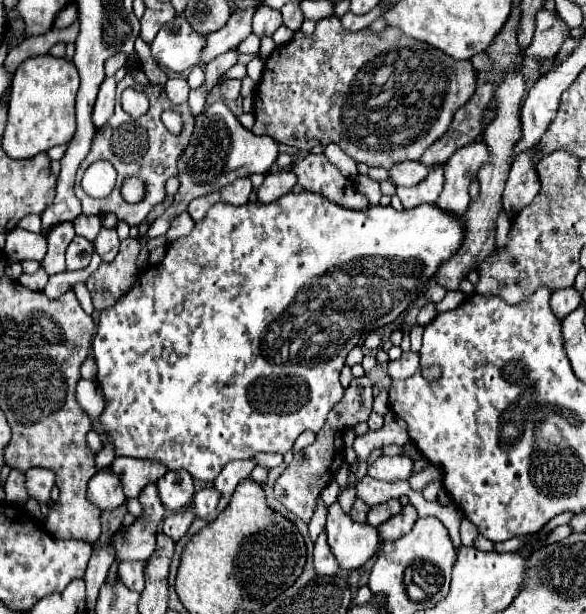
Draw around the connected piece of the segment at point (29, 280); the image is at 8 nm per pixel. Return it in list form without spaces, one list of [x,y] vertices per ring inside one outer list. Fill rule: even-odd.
[[[40,265],[40,269],[38,269],[36,273],[32,273],[32,275],[22,275],[18,281],[20,281],[24,287],[32,289],[32,291],[42,291],[44,285],[46,285],[46,281],[48,281],[48,273],[46,273],[44,267]]]

